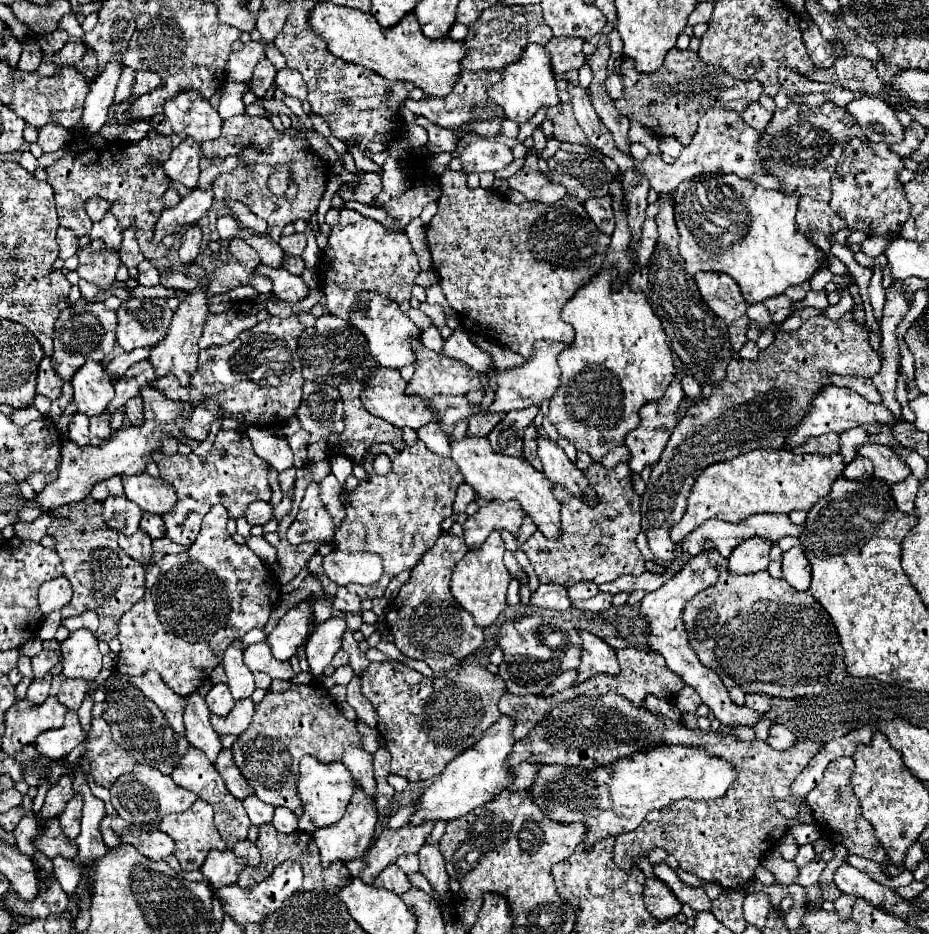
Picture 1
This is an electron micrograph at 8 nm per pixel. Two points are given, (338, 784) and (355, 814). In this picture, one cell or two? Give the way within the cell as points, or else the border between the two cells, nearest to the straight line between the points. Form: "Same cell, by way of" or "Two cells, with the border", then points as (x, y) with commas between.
Two cells, with the border (312, 833), (315, 833), (317, 828), (337, 823), (343, 817), (351, 801), (351, 796), (353, 796), (355, 786), (358, 785)

